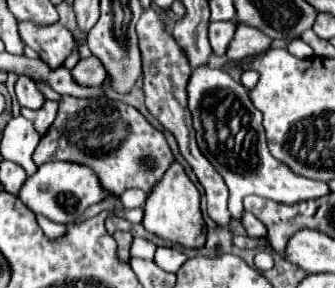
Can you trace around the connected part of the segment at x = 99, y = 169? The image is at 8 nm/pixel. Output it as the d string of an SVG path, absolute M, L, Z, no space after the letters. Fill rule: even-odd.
M62 97L58 117L52 123L50 131L40 139L32 161L36 165L48 161L72 161L86 163L100 175L102 185L114 195L120 197L128 187L140 187L142 191L150 191L154 183L164 175L168 165L174 161L172 151L166 143L166 137L154 129L142 113L122 101L110 101L106 97L98 99L76 99ZM144 159L154 159L160 167L146 167Z

